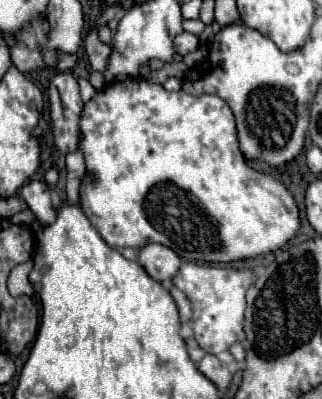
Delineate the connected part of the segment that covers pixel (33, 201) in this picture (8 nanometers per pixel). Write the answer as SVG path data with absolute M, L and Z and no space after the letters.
M30 180L19 190L21 198L27 202L35 218L43 224L51 224L55 220L55 210L49 196L49 186L41 180Z

